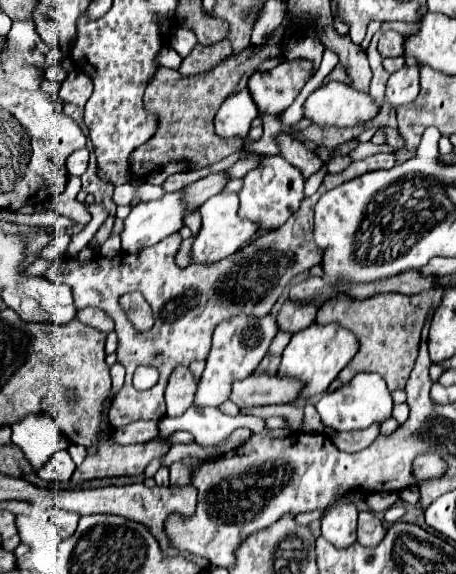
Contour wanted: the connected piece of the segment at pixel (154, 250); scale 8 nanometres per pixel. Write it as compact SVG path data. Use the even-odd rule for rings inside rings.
M374 154L370 158L352 162L344 172L326 174L318 192L310 198L304 198L300 210L292 216L290 222L286 222L278 230L270 230L262 234L248 246L240 248L236 254L218 260L214 264L190 264L188 268L178 268L174 256L182 240L180 234L170 234L158 244L144 248L136 254L120 252L114 258L96 256L86 266L80 266L74 260L62 260L52 264L52 268L44 276L50 282L68 284L72 288L76 310L88 306L100 308L116 324L114 328L118 334L116 356L118 362L126 368L126 384L122 392L118 392L118 400L112 402L110 424L112 426L116 424L114 428L120 428L134 420L160 420L166 414L164 390L170 374L178 366L190 366L194 360L206 360L210 352L214 328L220 322L240 314L246 314L250 318L266 316L280 298L280 294L284 292L286 284L292 280L292 276L320 264L322 252L312 242L312 218L318 198L330 188L348 182L350 178L366 174L368 170L392 168L394 164L396 164L394 154ZM136 290L146 298L156 318L154 326L148 332L136 332L118 306L118 296L122 292L136 292ZM138 366L156 368L160 372L158 384L144 392L136 390L132 386L132 374ZM152 398L162 398L162 400L152 400Z

